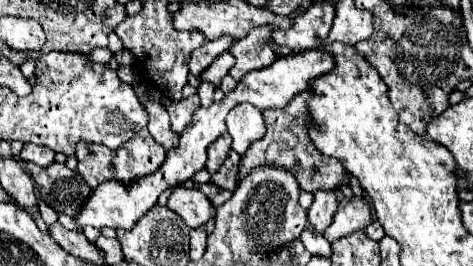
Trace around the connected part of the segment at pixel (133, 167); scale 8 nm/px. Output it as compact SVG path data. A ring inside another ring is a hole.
M147 127L141 129L131 140L127 140L121 148L117 150L109 150L103 144L87 144L87 142L79 142L77 146L77 172L85 178L85 182L89 186L99 186L105 180L121 180L121 182L131 182L135 178L153 174L161 164L163 158L167 156L167 150L163 146L159 146L149 133Z

